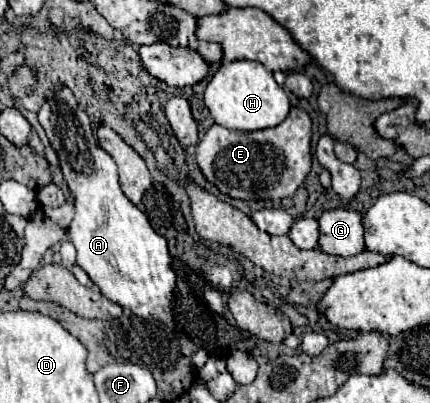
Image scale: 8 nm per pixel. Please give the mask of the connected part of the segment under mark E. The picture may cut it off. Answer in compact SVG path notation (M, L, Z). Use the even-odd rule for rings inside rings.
M291 108L289 116L275 128L239 132L227 130L219 124L213 124L197 144L197 164L203 176L215 184L223 194L239 200L281 200L291 198L299 186L303 186L305 176L311 170L311 118L301 108Z

